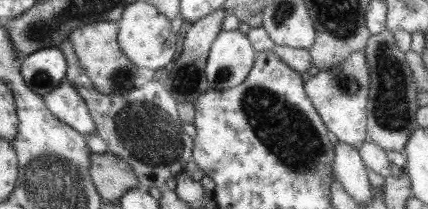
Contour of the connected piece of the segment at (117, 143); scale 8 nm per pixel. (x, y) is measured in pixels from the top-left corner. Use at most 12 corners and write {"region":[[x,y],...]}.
{"region":[[71,37],[69,81],[107,152],[139,190],[163,188],[195,163],[194,135],[166,83],[106,95]]}

